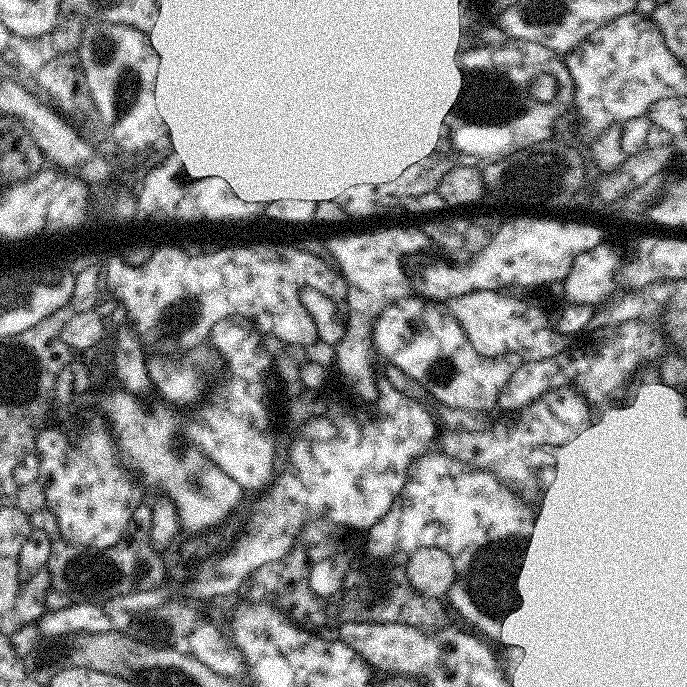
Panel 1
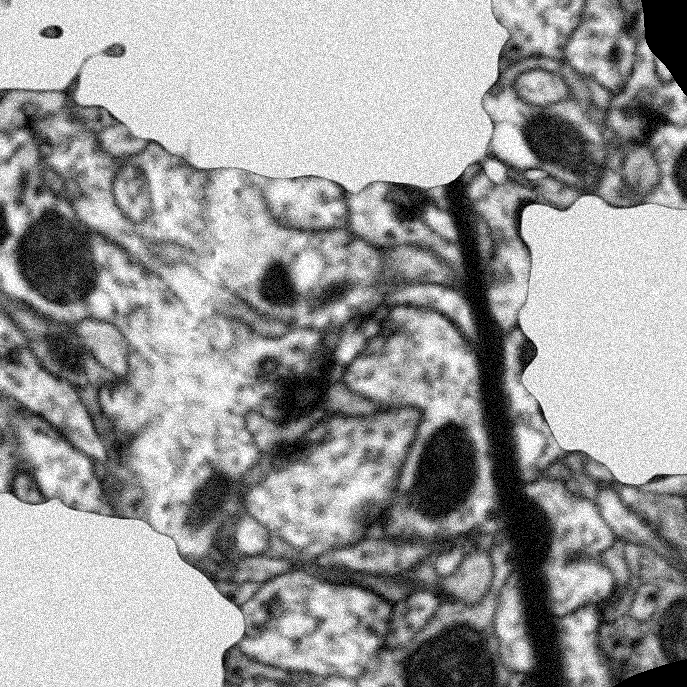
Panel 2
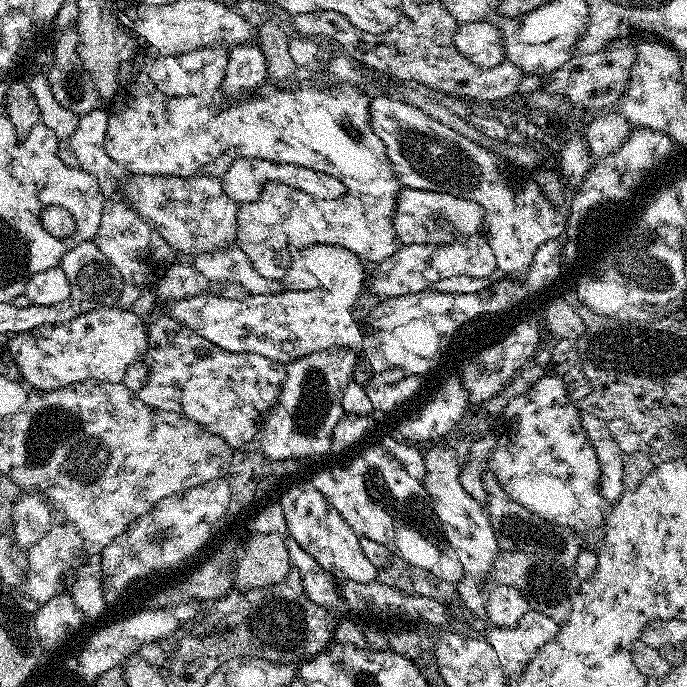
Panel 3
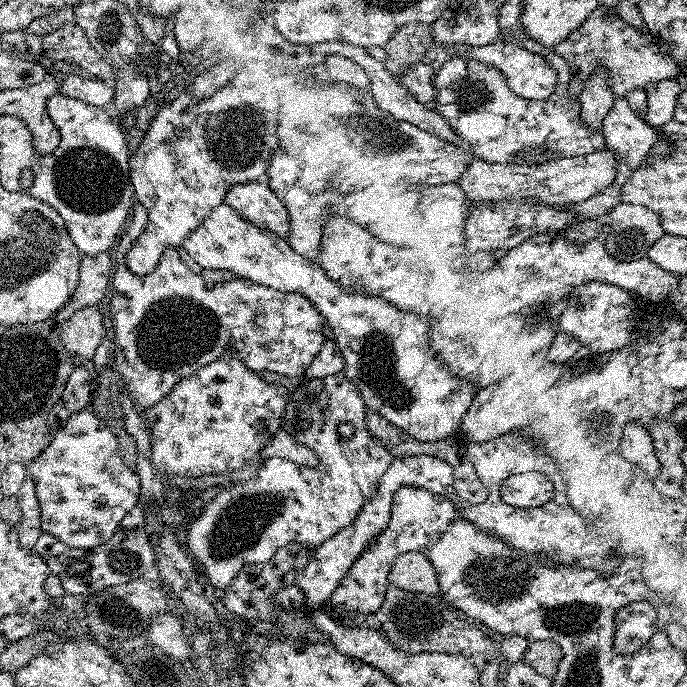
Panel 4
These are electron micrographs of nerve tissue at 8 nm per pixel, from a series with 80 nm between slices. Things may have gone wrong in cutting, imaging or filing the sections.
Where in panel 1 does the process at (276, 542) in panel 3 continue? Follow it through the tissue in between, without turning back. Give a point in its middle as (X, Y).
(429, 571)

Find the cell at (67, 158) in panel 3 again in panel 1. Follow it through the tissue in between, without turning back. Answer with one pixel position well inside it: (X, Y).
(672, 114)

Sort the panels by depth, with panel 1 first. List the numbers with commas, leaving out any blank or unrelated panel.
1, 2, 4, 3

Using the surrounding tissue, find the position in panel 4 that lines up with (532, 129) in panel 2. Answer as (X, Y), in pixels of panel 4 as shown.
(492, 103)

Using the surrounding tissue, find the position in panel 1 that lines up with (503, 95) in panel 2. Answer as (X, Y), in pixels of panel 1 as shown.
(546, 120)

